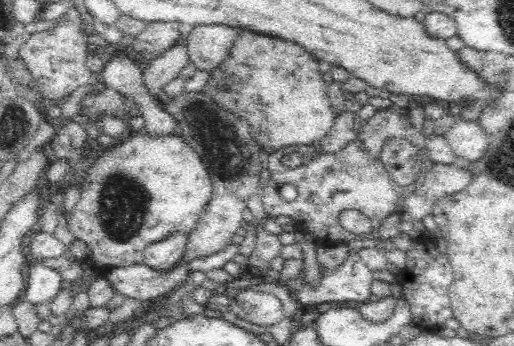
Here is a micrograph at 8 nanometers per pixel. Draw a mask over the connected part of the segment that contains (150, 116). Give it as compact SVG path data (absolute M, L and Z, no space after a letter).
M119 53L113 60L105 64L104 69L100 73L101 85L120 93L124 99L131 102L136 107L134 113L143 117L145 120L144 133L151 136L169 135L169 133L177 133L177 124L171 115L168 115L162 108L160 98L149 93L145 82L143 81L142 66L136 61L129 60L127 56Z

